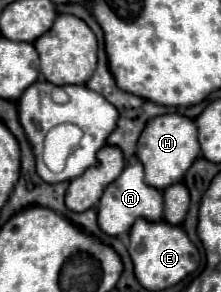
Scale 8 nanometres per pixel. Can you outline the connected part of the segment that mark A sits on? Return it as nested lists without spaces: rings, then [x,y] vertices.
[[[140,163],[126,165],[122,175],[104,191],[96,211],[98,211],[98,227],[110,237],[118,237],[122,233],[128,233],[136,219],[160,221],[163,217],[163,193],[144,181],[144,171]]]

